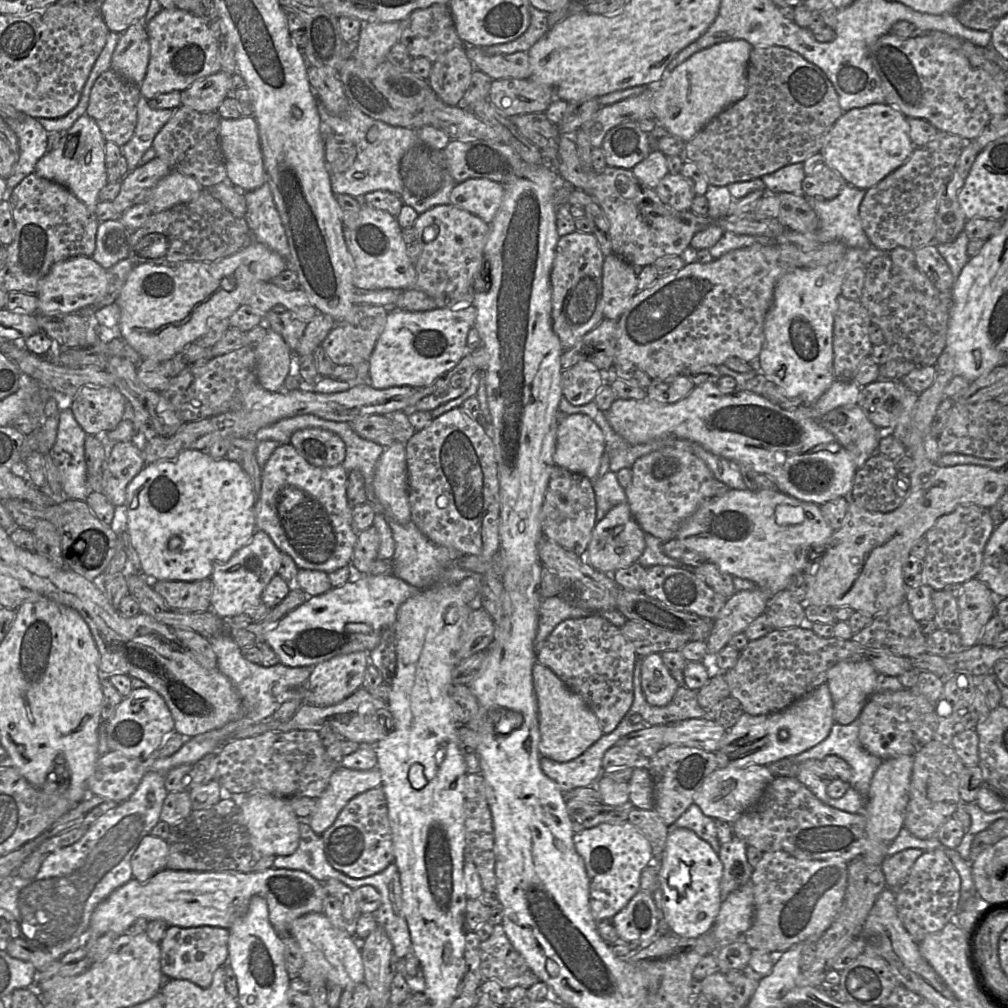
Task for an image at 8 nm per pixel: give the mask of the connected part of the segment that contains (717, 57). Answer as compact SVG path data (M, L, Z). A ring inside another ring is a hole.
M742 39L721 42L693 54L666 78L648 84L655 88L651 108L656 125L661 125L670 135L684 142L690 141L722 111L744 98L748 89L747 69L752 50L752 45Z

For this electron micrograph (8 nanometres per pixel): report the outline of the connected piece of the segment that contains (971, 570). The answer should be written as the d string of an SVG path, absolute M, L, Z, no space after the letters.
M977 505L957 506L951 513L937 519L925 534L927 553L924 558L923 584L933 591L950 584L963 584L977 576L985 546L994 531L989 509Z

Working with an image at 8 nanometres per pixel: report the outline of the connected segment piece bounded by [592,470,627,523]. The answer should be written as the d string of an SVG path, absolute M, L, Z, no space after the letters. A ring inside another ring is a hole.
M608 471L602 476L597 476L593 481L596 502L596 523L602 520L615 506L627 503L625 489L617 479L617 473Z

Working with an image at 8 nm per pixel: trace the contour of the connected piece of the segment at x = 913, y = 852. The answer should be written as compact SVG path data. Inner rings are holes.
M909 848L892 856L886 856L881 867L887 888L897 890L909 876L915 862L924 853L921 849Z

